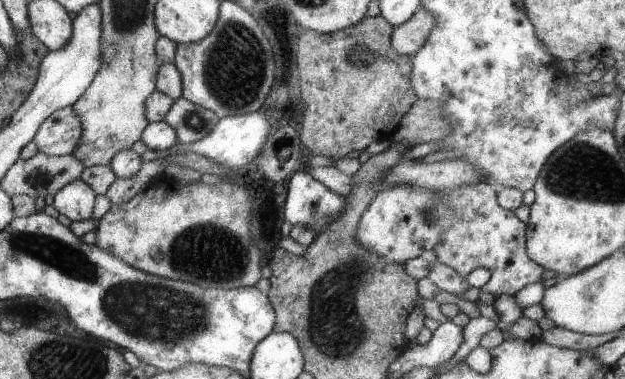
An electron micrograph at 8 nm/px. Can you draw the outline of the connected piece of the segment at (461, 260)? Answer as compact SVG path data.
M483 181L447 190L437 188L443 205L451 211L451 227L443 231L441 240L431 251L437 261L463 278L476 268L491 272L489 281L479 291L489 293L494 299L503 295L514 297L525 285L535 281L542 283L541 274L545 270L533 260L525 259L526 235L523 233L526 233L526 225L515 217L514 211L497 205L496 193L494 185Z

